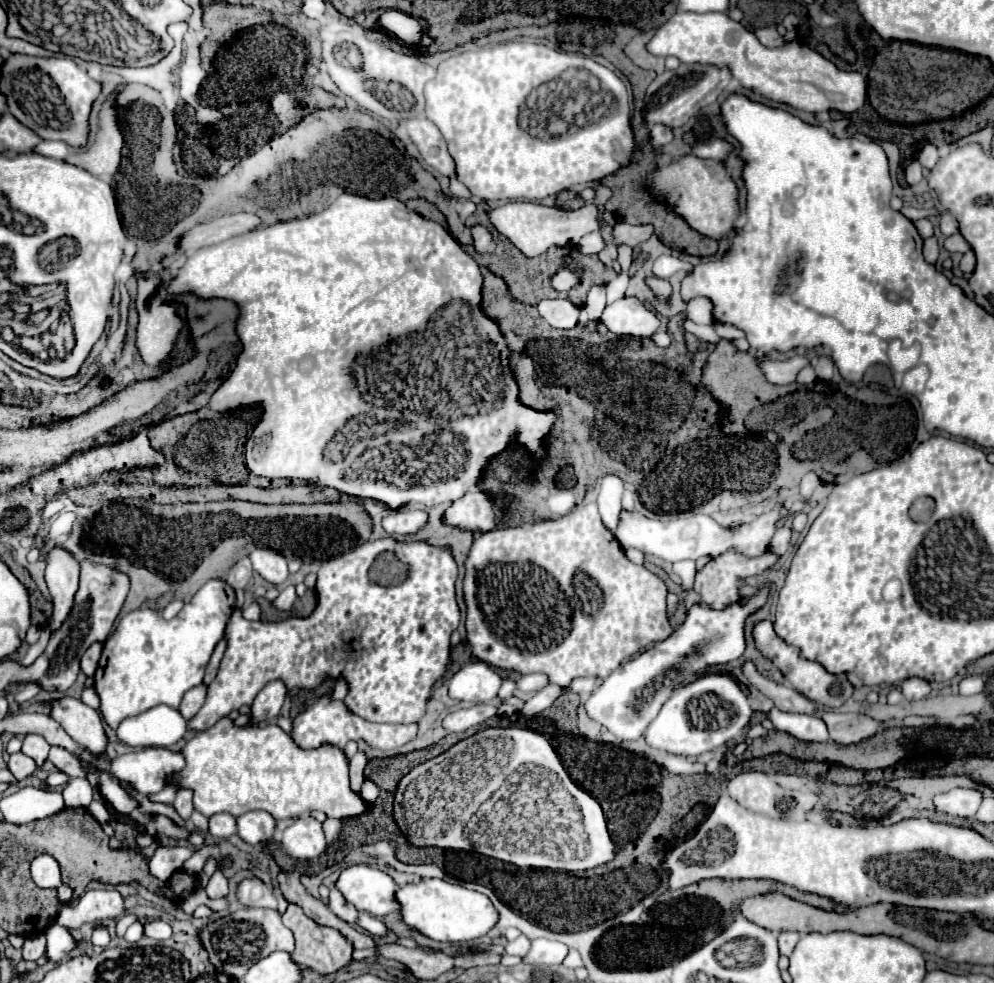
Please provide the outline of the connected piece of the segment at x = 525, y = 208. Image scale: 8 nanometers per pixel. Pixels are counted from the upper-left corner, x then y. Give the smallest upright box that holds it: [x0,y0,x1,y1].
[488,201,600,257]

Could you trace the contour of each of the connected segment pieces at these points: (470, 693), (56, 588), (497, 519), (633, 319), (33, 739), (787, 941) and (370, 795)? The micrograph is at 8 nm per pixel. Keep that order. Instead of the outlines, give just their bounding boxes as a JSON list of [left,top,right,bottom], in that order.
[[448,661,502,703],[46,549,80,633],[442,489,506,533],[602,297,660,337],[22,733,50,767],[778,931,798,955],[362,779,378,805]]

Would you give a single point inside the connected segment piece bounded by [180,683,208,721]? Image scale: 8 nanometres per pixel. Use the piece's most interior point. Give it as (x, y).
(195, 698)

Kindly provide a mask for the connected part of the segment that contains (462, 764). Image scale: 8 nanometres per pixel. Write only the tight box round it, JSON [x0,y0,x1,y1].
[394,727,616,871]

